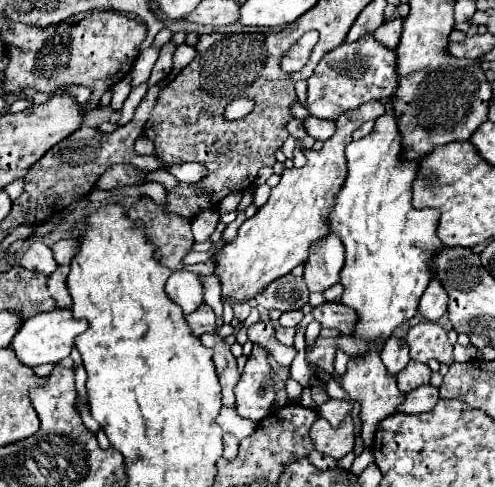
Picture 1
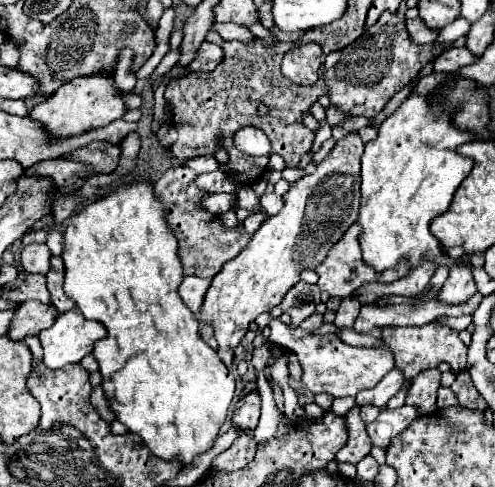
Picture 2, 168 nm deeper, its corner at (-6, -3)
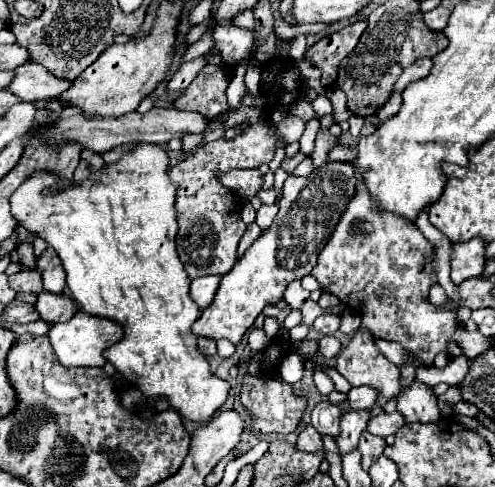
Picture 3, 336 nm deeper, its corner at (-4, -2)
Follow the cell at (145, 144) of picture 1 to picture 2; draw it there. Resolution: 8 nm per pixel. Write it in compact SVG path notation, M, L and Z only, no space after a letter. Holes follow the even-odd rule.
M198 156L198 158L194 158L194 160L188 160L186 166L194 168L194 172L198 172L198 174L218 170L218 162L216 162L216 158L212 158L212 156Z

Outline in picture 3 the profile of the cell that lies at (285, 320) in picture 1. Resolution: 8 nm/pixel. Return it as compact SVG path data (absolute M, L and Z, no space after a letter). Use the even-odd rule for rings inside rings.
M320 315L314 323L312 323L312 327L316 329L316 331L320 331L322 335L334 335L334 333L338 333L338 327L340 327L340 317L338 315Z

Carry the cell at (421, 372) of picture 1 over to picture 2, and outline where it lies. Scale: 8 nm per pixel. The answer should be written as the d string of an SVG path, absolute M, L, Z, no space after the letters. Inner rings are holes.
M424 370L414 378L406 404L418 408L418 414L434 414L436 408L436 390L440 388L440 370Z

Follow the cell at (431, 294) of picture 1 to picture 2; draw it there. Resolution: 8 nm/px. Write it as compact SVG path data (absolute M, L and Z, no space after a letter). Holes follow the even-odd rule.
M464 254L456 266L452 266L450 276L446 278L440 296L444 302L466 302L476 292L476 284L472 278L472 262L470 254Z

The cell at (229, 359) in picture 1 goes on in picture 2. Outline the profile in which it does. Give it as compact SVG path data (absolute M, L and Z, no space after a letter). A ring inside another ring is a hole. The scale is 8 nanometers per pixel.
M356 132L338 140L314 174L306 174L290 186L288 194L284 194L284 208L276 216L266 218L238 258L226 262L226 266L214 276L198 312L198 322L214 328L214 336L220 344L218 356L226 366L234 362L230 350L240 344L250 324L262 312L270 312L278 306L286 292L300 280L300 272L314 270L326 258L326 252L342 238L348 226L356 222L360 210L362 152L364 142Z

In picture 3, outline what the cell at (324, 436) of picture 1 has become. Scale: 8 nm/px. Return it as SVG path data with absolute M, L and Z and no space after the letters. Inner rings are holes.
M364 431L364 433L360 435L360 441L358 441L358 447L356 447L356 449L358 449L360 455L362 455L362 469L364 469L364 471L368 471L370 465L382 455L384 447L386 447L386 443L384 443L382 437L376 437L376 435L368 433L368 431Z

